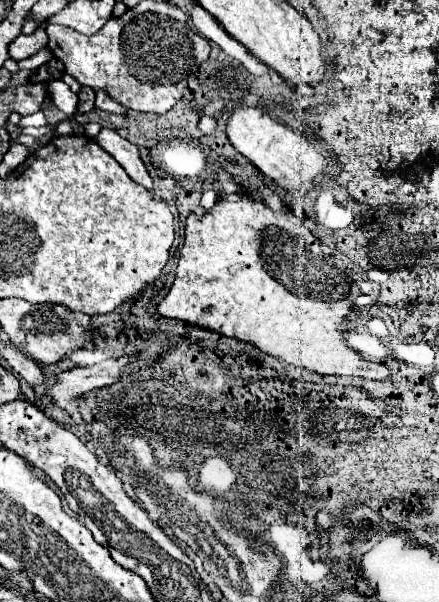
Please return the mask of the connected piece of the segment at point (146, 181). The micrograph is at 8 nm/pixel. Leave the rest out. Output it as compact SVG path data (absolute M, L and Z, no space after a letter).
M101 128L101 132L93 138L101 148L105 148L107 154L111 154L127 172L129 176L141 184L147 190L153 190L153 180L145 168L145 164L139 158L139 150L135 144L131 144L129 140L125 140L123 136L119 136L115 130L111 128Z

